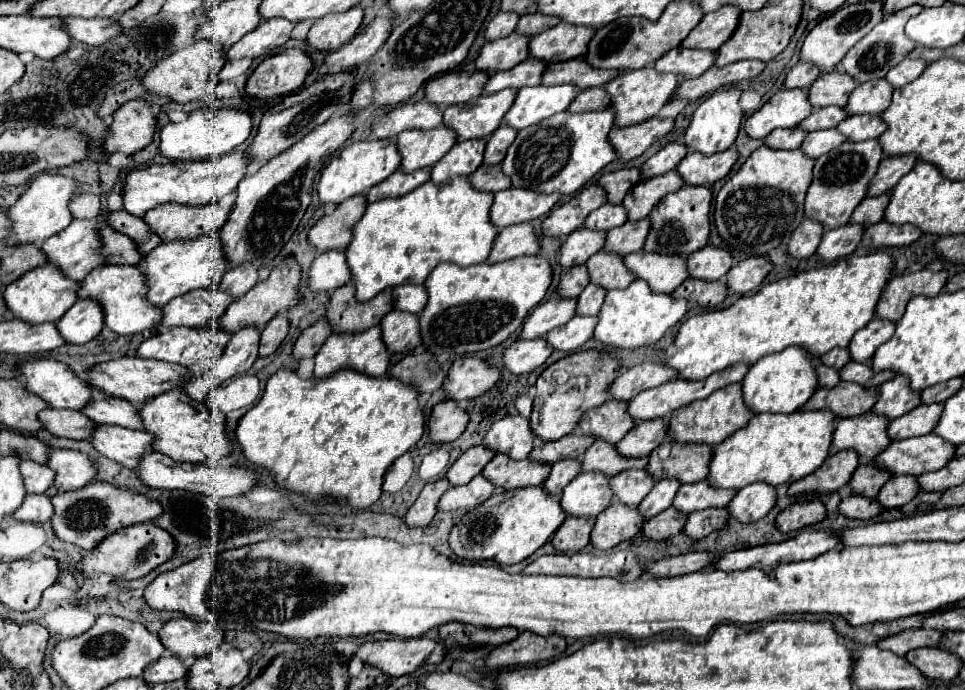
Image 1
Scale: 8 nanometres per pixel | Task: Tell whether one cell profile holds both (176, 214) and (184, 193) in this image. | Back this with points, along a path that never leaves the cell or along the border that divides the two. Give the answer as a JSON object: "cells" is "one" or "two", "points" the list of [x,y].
{"cells":"two","points":[[143,218],[147,211],[159,205],[176,203],[188,205],[189,207],[198,207],[199,205],[213,203],[213,201],[221,199],[224,195]]}

